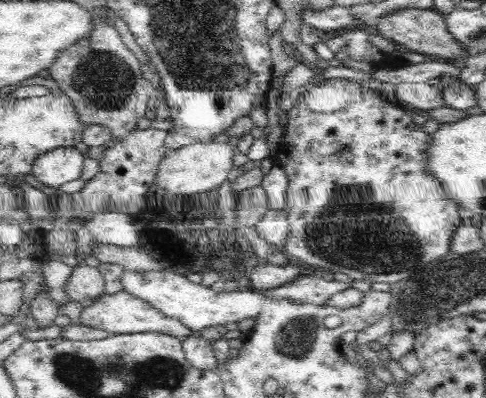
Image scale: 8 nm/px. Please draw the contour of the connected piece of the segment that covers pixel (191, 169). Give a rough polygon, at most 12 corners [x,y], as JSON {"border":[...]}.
{"border":[[229,142],[167,153],[154,183],[167,194],[215,191],[232,171]]}

